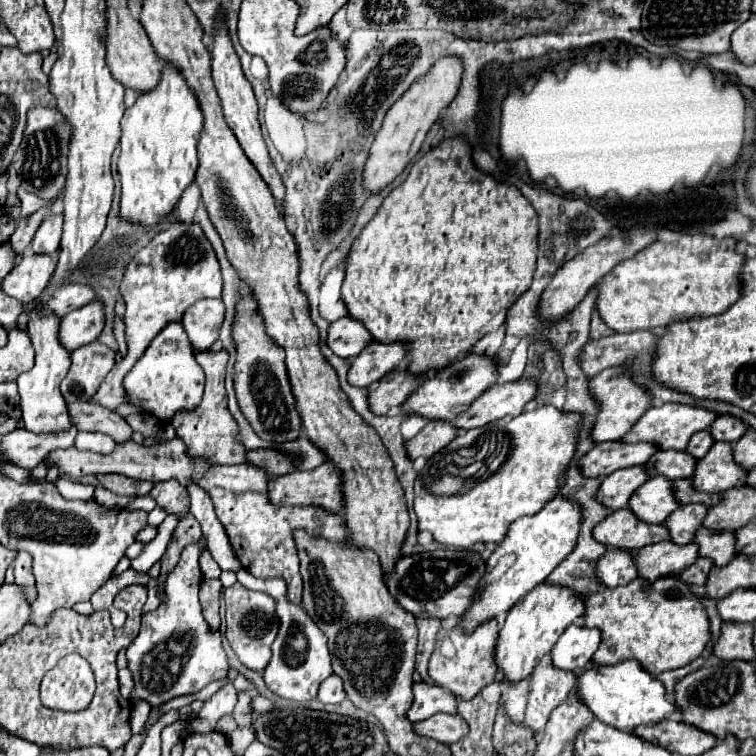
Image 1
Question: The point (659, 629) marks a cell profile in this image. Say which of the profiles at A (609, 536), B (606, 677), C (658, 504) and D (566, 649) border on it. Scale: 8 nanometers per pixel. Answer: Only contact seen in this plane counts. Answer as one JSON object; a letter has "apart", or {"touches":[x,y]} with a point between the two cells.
{"A":"apart","B":{"touches":[628,659]},"C":"apart","D":{"touches":[600,638]}}

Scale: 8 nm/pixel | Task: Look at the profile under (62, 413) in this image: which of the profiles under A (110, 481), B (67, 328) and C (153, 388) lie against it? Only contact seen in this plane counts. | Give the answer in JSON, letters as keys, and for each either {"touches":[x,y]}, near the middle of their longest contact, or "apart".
{"A":"apart","B":{"touches":[59,339]},"C":"apart"}

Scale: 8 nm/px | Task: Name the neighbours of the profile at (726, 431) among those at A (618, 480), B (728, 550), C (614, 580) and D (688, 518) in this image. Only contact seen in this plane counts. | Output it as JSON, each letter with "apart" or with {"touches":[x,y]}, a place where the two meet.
{"A":"apart","B":"apart","C":"apart","D":"apart"}

